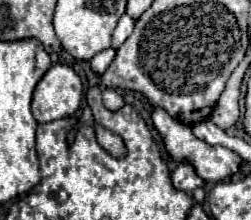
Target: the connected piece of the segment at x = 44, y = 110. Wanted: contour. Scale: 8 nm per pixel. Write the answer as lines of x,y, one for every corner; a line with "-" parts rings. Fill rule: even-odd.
54,64
38,82
32,108
36,122
54,122
74,116
82,102
82,80
68,64

